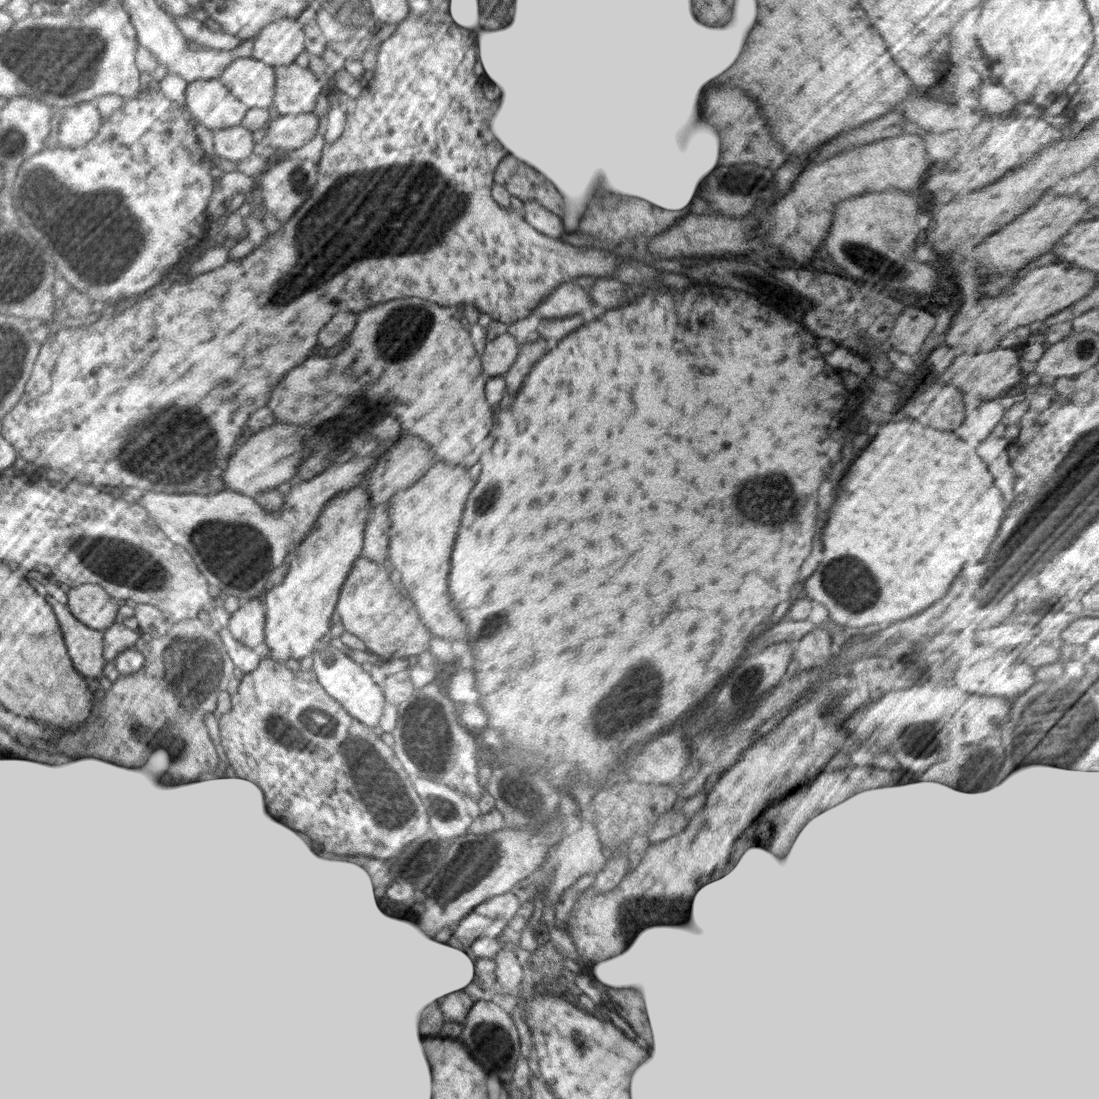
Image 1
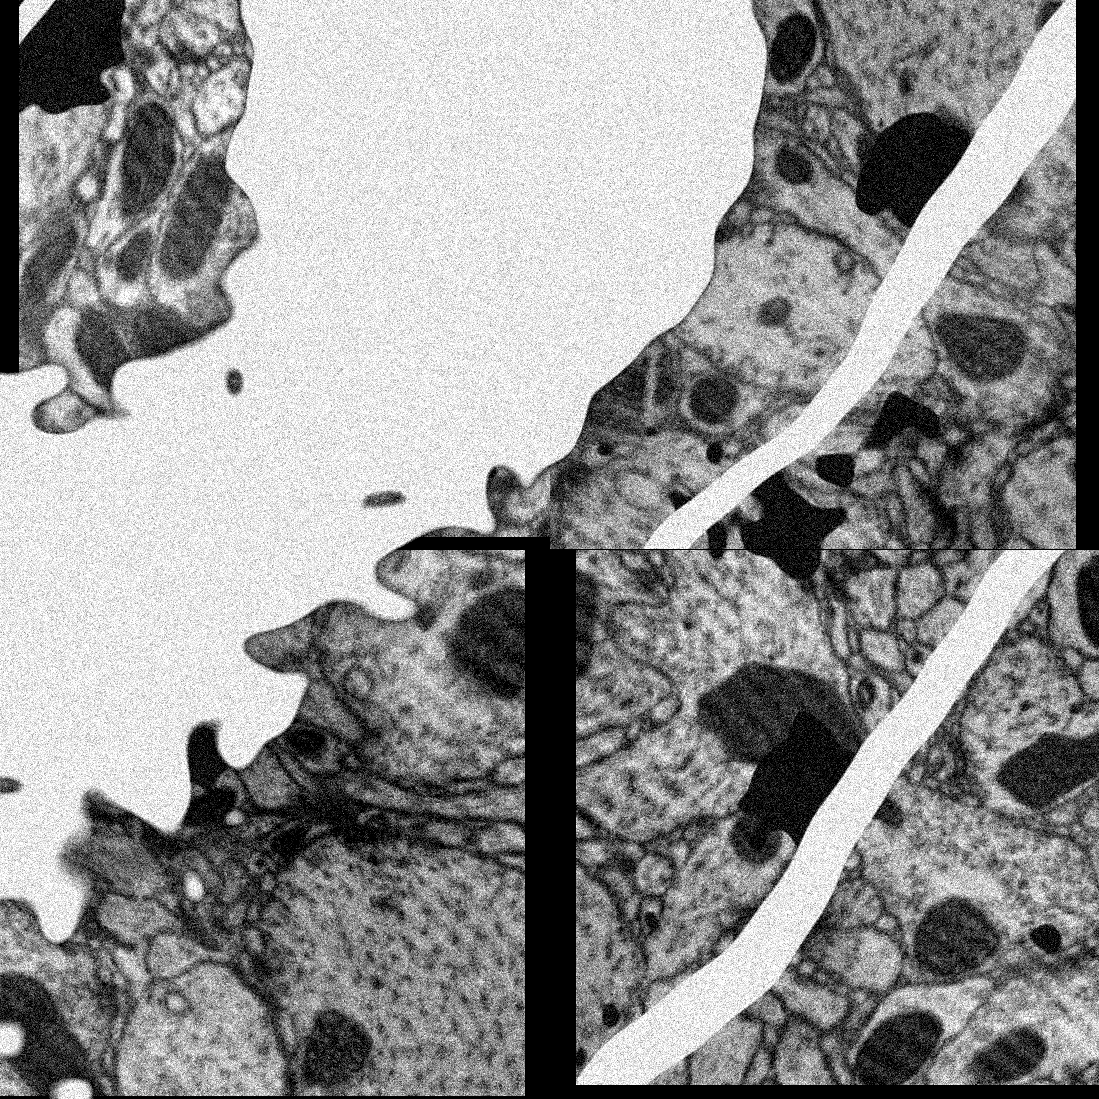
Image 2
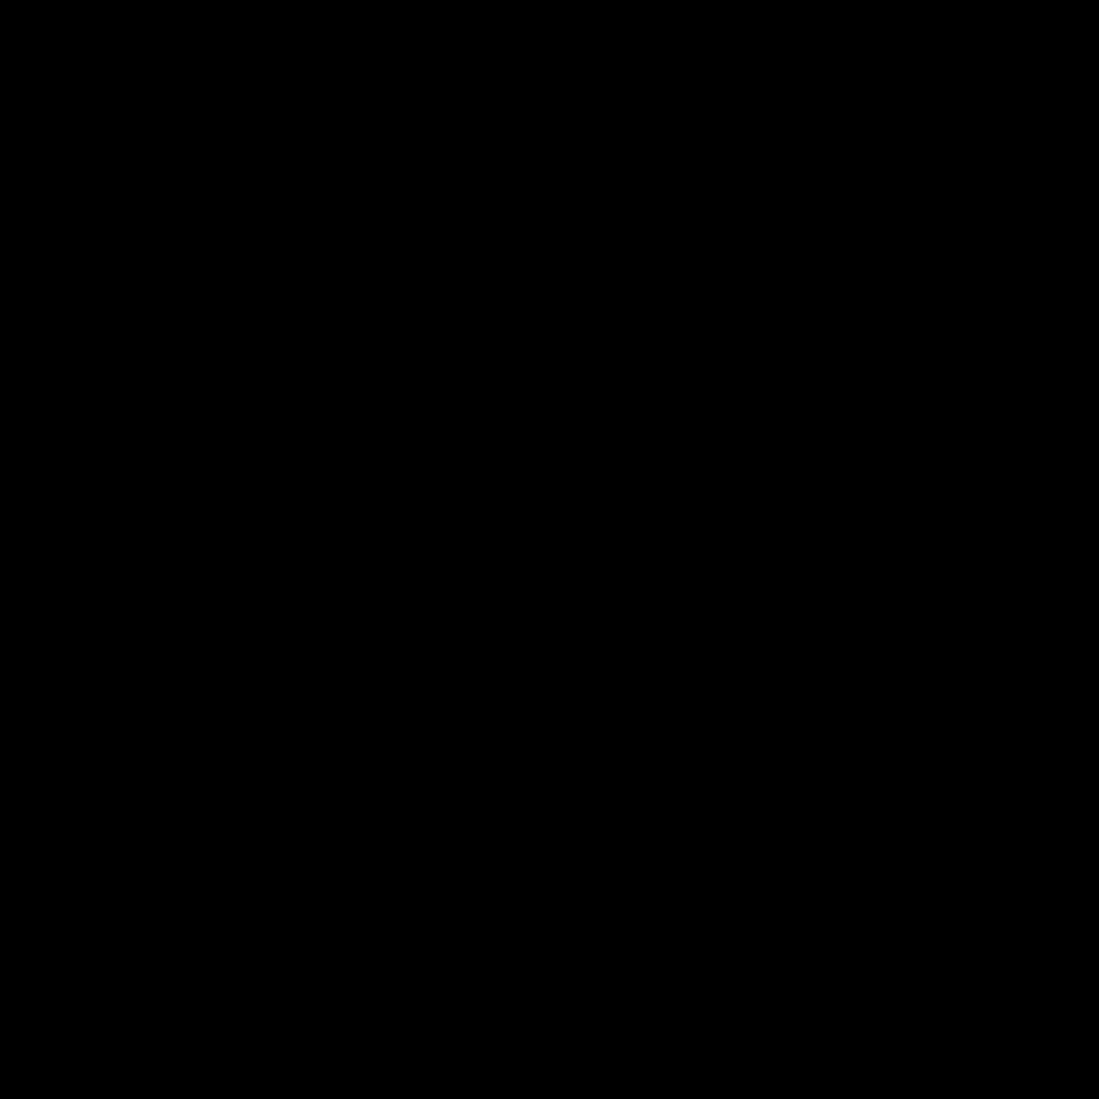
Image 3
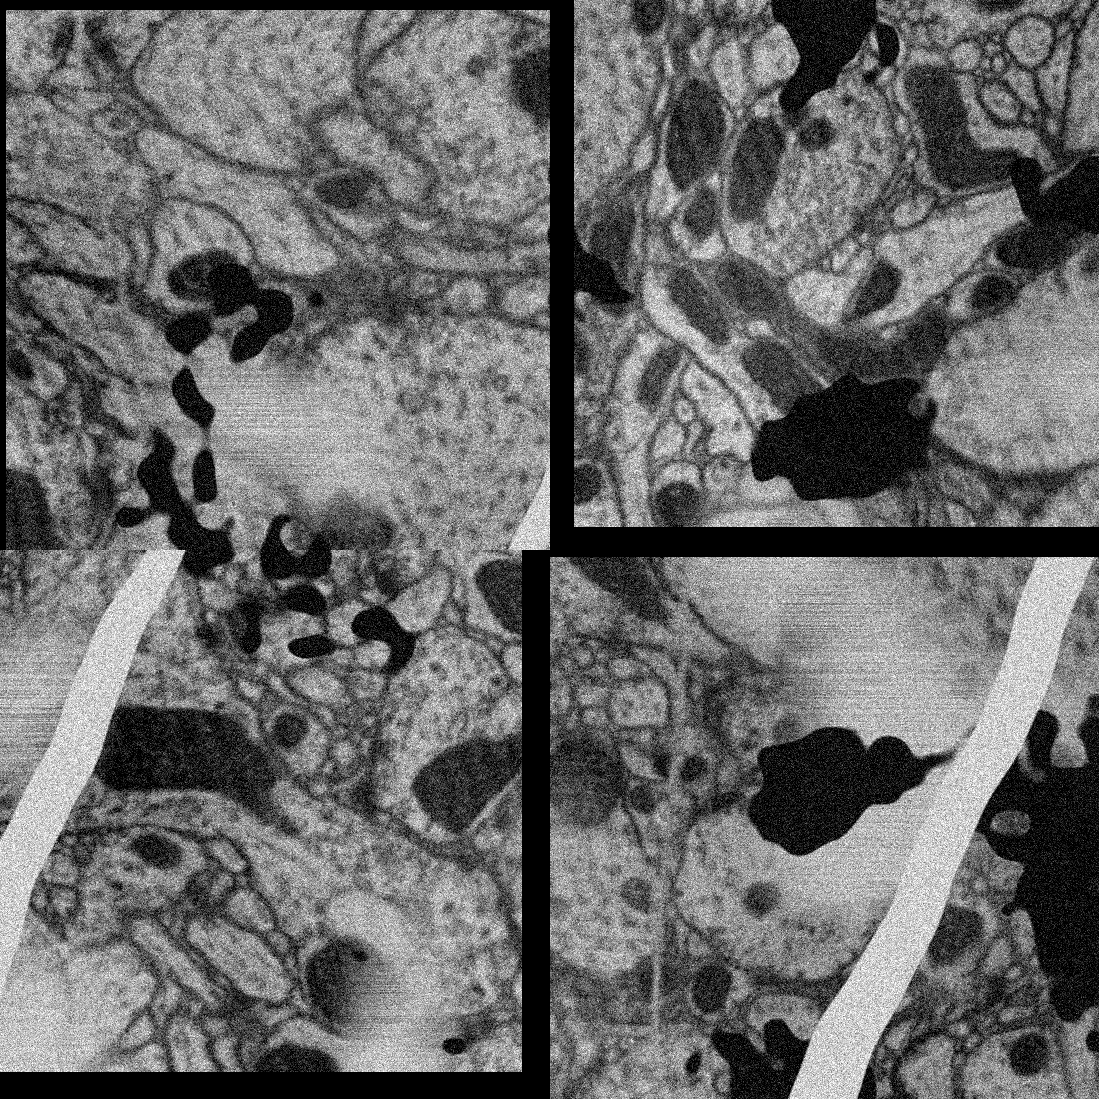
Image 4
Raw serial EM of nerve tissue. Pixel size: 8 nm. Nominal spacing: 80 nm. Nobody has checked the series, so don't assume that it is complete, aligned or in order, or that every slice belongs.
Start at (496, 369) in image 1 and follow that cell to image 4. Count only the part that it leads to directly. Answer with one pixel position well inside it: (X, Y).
(59, 871)

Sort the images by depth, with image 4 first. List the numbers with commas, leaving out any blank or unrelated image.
4, 2, 1

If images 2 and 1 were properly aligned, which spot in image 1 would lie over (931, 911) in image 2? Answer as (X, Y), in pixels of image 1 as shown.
(203, 415)

